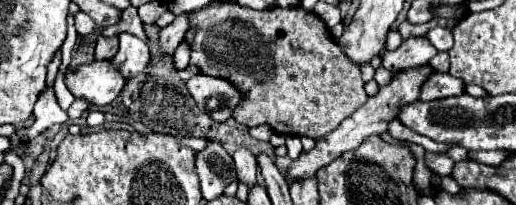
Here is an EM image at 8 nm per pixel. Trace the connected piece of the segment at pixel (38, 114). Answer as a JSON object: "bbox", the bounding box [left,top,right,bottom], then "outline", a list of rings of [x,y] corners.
{"bbox":[16,50,69,144],"outline":[[[58,50],[56,56],[54,56],[54,60],[52,60],[50,66],[48,66],[48,76],[46,76],[48,88],[40,94],[40,98],[38,98],[38,102],[36,102],[36,106],[34,106],[34,124],[16,130],[18,140],[20,140],[22,144],[28,144],[30,140],[34,140],[34,138],[36,138],[40,132],[44,132],[46,128],[50,128],[50,126],[54,126],[54,124],[66,123],[69,120],[67,112],[58,106],[58,100],[56,100],[56,94],[54,94],[54,78],[56,78],[60,60],[62,60],[62,54],[60,54],[60,50]]]}

